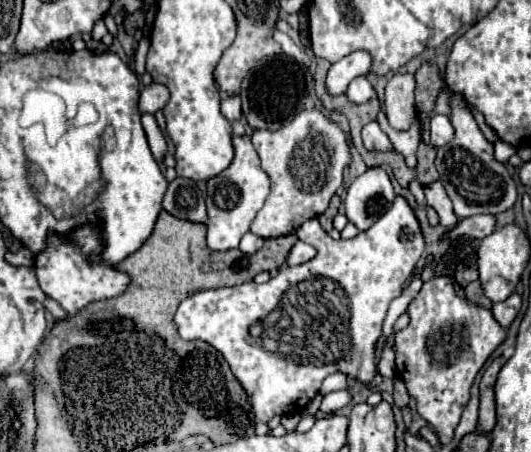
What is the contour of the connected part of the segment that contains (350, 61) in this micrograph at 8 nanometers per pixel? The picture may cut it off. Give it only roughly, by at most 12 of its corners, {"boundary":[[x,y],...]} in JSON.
{"boundary":[[355,51],[333,63],[325,89],[341,95],[347,85],[367,75],[371,57]]}

